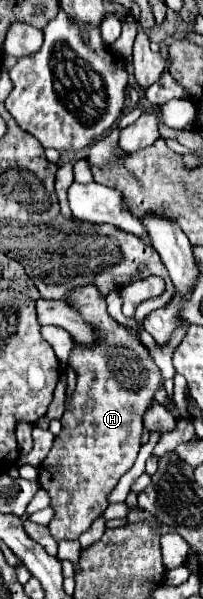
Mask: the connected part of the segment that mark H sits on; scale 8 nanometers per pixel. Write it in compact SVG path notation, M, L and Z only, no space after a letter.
M93 285L75 289L69 299L87 323L101 329L105 339L95 347L77 345L73 349L69 365L79 375L77 387L61 417L61 433L39 465L39 485L51 497L53 519L47 527L55 541L79 539L107 509L109 493L137 459L143 413L155 401L153 395L161 381L161 373L147 353L147 347L133 331L109 317L99 289Z

